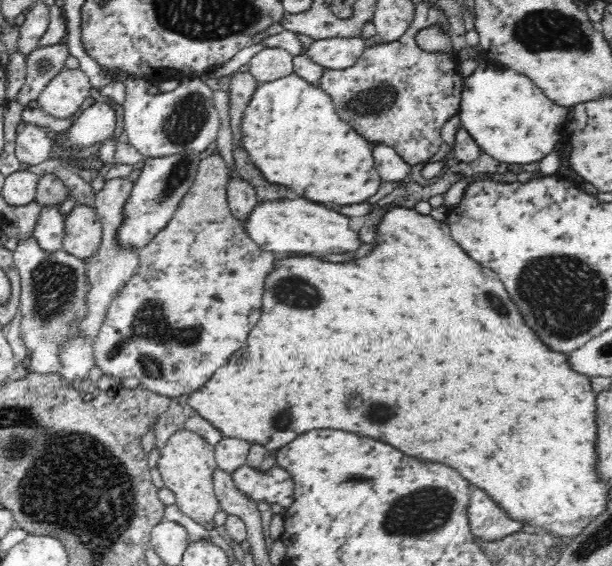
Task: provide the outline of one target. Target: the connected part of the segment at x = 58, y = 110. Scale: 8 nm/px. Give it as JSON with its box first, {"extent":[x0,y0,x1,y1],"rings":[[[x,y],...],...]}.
{"extent":[37,68,92,119],"rings":[[[67,68],[50,80],[42,95],[37,98],[39,107],[48,115],[58,119],[66,119],[79,109],[82,102],[88,97],[92,85],[89,77],[79,68]]]}

